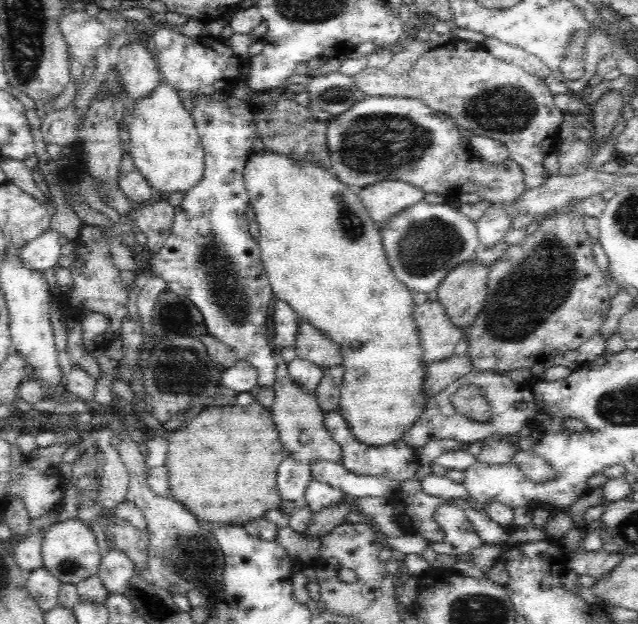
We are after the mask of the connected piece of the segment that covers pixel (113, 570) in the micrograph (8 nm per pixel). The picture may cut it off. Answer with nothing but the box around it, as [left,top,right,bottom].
[98,548,136,594]

